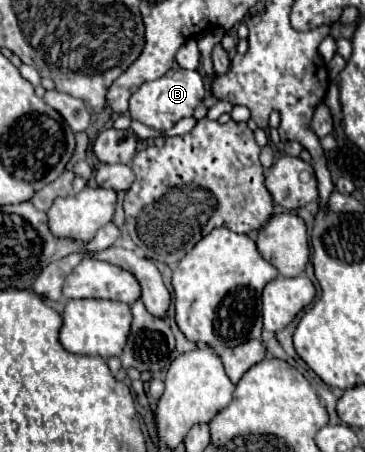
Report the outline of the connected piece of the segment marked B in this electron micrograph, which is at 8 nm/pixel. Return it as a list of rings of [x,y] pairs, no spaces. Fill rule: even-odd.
[[[180,66],[170,68],[162,78],[144,82],[130,98],[130,116],[132,120],[138,120],[146,124],[148,128],[156,130],[170,130],[178,120],[192,116],[194,108],[204,98],[204,82],[202,76],[194,70],[184,70]]]

